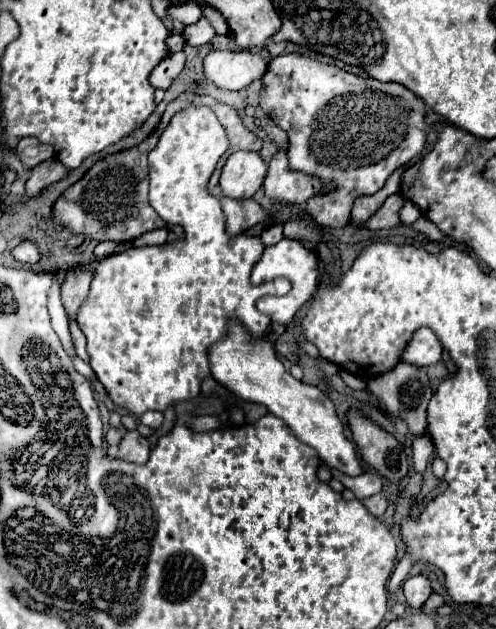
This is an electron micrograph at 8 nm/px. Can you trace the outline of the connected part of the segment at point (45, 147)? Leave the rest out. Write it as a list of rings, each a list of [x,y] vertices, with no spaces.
[[[22,138],[20,144],[18,144],[18,148],[16,148],[16,152],[22,154],[24,150],[30,150],[30,154],[26,154],[22,158],[24,160],[24,166],[28,166],[28,168],[34,168],[34,166],[38,166],[44,160],[54,158],[54,148],[50,144],[38,142],[36,138]]]

